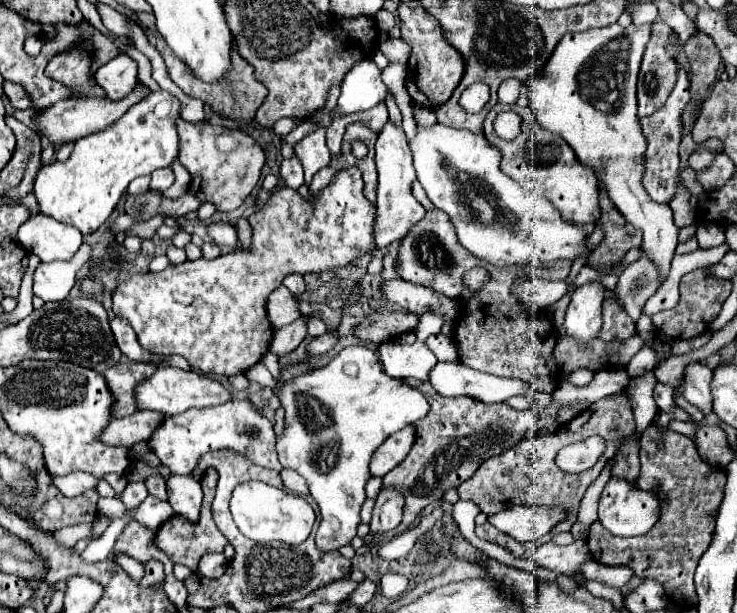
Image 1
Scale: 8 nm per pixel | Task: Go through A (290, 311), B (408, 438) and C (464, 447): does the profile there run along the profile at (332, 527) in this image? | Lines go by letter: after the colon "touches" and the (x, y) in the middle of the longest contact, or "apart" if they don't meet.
A: apart
B: touches (381, 445)
C: touches (422, 395)

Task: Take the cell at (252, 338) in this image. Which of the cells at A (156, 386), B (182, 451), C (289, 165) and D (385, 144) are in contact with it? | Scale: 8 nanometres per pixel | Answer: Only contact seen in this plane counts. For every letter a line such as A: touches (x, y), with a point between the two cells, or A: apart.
A: touches (202, 372)
B: apart
C: touches (291, 188)
D: touches (373, 229)

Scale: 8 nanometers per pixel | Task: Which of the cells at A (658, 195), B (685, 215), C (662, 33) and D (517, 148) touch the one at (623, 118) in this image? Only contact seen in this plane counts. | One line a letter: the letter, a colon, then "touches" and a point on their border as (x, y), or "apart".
A: touches (644, 167)
B: touches (672, 215)
C: touches (639, 71)
D: touches (568, 145)

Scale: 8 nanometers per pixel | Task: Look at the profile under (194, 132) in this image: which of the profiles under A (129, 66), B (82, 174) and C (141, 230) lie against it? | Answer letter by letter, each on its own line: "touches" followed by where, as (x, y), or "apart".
A: apart
B: touches (178, 136)
C: touches (150, 218)

